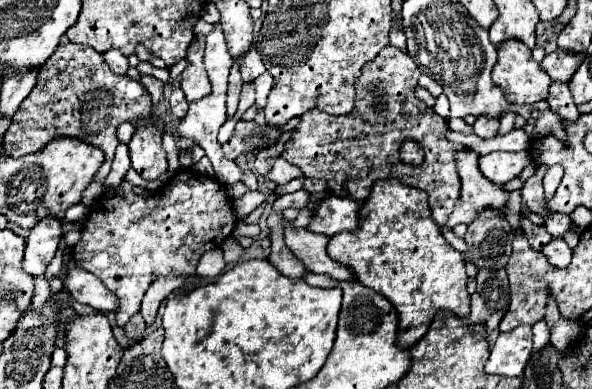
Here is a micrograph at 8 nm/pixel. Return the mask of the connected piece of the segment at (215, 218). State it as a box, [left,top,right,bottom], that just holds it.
[72,169,238,327]

